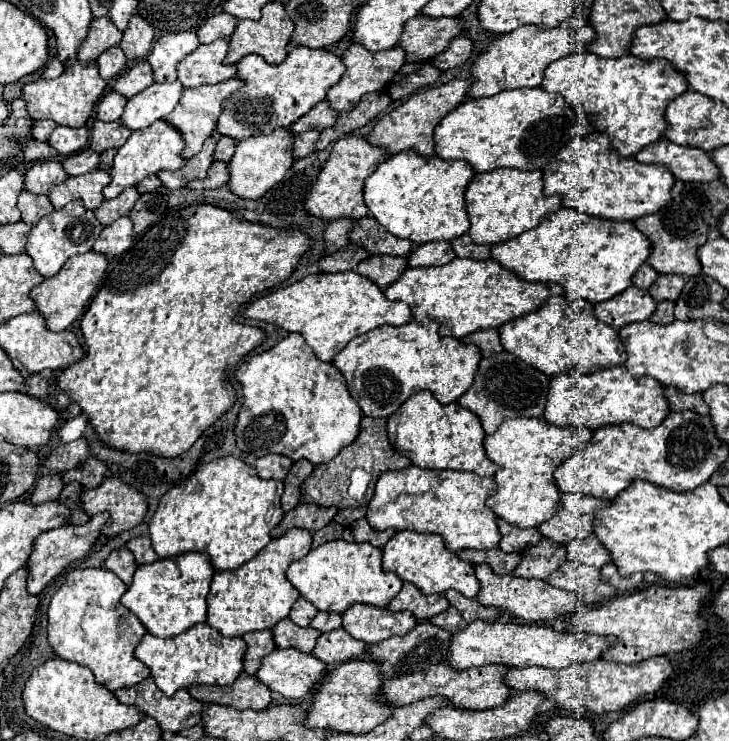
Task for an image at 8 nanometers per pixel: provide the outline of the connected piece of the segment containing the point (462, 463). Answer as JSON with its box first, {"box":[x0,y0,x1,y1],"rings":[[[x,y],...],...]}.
{"box":[388,390,498,476],"rings":[[[422,390],[410,396],[390,418],[388,418],[388,440],[392,446],[410,458],[414,466],[428,468],[428,470],[464,470],[474,472],[478,476],[494,476],[498,466],[490,462],[484,454],[484,428],[478,416],[458,402],[454,404],[440,404],[434,394]]]}

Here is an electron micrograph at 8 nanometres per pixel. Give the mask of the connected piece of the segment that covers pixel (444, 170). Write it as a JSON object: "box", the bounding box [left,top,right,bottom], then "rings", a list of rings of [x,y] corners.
{"box":[364,152,474,244],"rings":[[[400,152],[382,162],[364,182],[364,202],[370,214],[394,236],[414,244],[452,240],[468,232],[464,190],[474,170],[462,162],[442,158],[420,158],[416,152]]]}

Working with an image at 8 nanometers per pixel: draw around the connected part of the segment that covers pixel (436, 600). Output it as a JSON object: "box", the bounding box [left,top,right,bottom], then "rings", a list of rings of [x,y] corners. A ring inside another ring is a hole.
{"box":[388,582,450,620],"rings":[[[404,582],[400,594],[394,596],[392,602],[388,604],[390,612],[402,612],[402,610],[408,610],[408,612],[412,612],[418,620],[432,618],[432,616],[444,612],[448,606],[450,606],[450,604],[446,602],[444,594],[424,596],[424,594],[420,594],[410,582]]]}

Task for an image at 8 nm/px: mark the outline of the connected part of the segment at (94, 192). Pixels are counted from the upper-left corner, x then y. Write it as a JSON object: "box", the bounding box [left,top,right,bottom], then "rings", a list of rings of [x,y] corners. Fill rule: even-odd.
{"box":[48,170,110,210],"rings":[[[92,170],[92,172],[82,174],[82,176],[66,178],[66,182],[62,182],[62,186],[54,186],[54,190],[50,190],[48,198],[50,198],[54,208],[62,208],[70,200],[80,198],[86,208],[94,210],[94,208],[98,208],[102,204],[102,200],[104,200],[102,188],[108,182],[110,182],[110,174],[108,172]]]}

